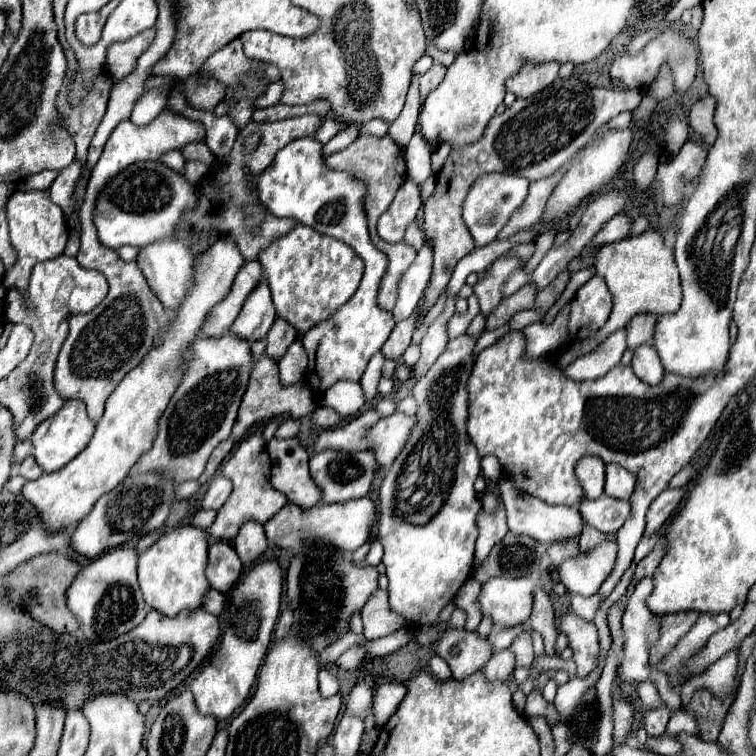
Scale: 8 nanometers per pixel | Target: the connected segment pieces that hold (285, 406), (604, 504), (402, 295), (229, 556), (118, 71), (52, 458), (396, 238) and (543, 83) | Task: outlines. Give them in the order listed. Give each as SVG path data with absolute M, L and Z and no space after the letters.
M264 354L252 368L252 374L250 374L250 382L248 382L248 388L244 392L244 398L242 398L242 404L240 404L240 410L238 410L238 418L236 418L236 424L232 428L232 434L228 436L228 440L224 440L222 444L218 444L218 448L212 452L208 464L206 464L206 470L202 472L202 476L198 478L200 484L206 484L214 472L218 470L218 466L222 464L222 460L226 458L226 454L244 438L246 430L254 424L254 422L260 422L260 420L266 420L266 418L272 418L272 416L278 416L278 414L286 414L290 412L292 418L302 418L306 414L310 414L312 410L316 408L314 404L314 394L312 390L308 388L306 382L296 382L296 384L290 384L290 386L284 386L280 382L280 372L278 372L278 362L274 358L270 358L268 354Z
M600 496L596 500L584 500L578 510L590 526L602 534L612 534L618 532L618 528L624 524L626 516L630 514L630 504L626 500Z
M424 244L414 264L402 276L400 290L398 290L398 302L392 310L392 316L396 322L408 318L412 310L418 306L418 300L422 298L424 288L428 286L430 272L432 272L432 248L430 244Z
M214 542L208 550L208 566L206 566L206 578L210 580L210 586L218 592L228 592L238 576L242 574L244 564L240 562L238 554L228 542Z
M150 28L150 30L126 40L126 42L118 42L108 48L106 70L114 82L122 80L134 72L136 60L150 48L154 36L156 36L156 28Z
M68 400L52 418L44 420L32 436L32 456L44 472L54 472L64 468L72 458L76 458L94 434L94 422L86 414L86 406L80 400Z
M410 182L402 184L394 202L378 220L377 232L379 236L382 236L386 242L402 242L404 232L414 222L420 204L422 204L420 190L414 188Z
M526 62L518 70L518 74L506 80L506 90L516 94L516 98L528 98L540 92L542 88L550 86L558 74L558 68L560 68L558 62L542 62L542 64Z

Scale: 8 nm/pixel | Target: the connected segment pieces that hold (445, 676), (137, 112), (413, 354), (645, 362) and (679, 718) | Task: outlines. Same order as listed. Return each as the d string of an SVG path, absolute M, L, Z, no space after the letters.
M434 656L434 658L430 660L430 670L432 670L432 674L434 674L438 680L450 680L450 678L452 678L452 674L448 672L448 664L446 664L440 656Z
M150 92L150 96L144 96L134 104L130 122L136 126L146 126L152 122L162 110L166 108L166 96L160 92Z
M410 344L408 348L406 348L406 352L404 352L404 364L408 366L408 368L412 368L416 362L418 362L418 358L420 358L420 346L418 344Z
M642 344L642 346L638 346L634 350L632 370L646 384L658 384L658 380L662 380L664 368L662 368L662 364L658 360L658 354L654 352L654 346Z
M686 710L672 712L672 718L670 718L668 728L666 728L666 736L676 738L680 732L686 732L686 734L694 734L696 732L696 720Z

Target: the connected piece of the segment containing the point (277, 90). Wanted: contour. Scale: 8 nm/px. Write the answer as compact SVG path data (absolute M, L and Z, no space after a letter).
M280 80L271 83L266 92L254 100L255 108L261 109L276 105L277 102L279 103L283 91L284 85Z

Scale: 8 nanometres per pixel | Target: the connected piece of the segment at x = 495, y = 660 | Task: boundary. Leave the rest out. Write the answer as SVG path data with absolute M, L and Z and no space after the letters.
M510 648L500 650L484 666L484 676L488 680L506 680L516 666L514 662L516 662L516 658L514 658L514 652Z

